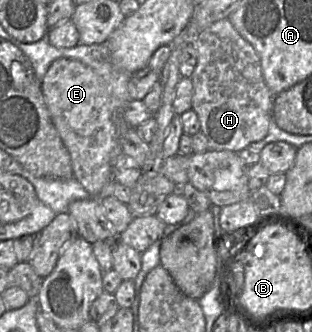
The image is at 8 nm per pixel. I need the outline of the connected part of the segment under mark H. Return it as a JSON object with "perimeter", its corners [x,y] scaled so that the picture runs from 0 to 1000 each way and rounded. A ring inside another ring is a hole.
{"perimeter":[[[731,54],[708,57],[644,90],[622,117],[631,193],[609,229],[619,256],[615,331],[641,367],[673,455],[766,455],[853,413],[872,358],[878,286],[853,256],[837,184],[814,142],[747,81]]]}

